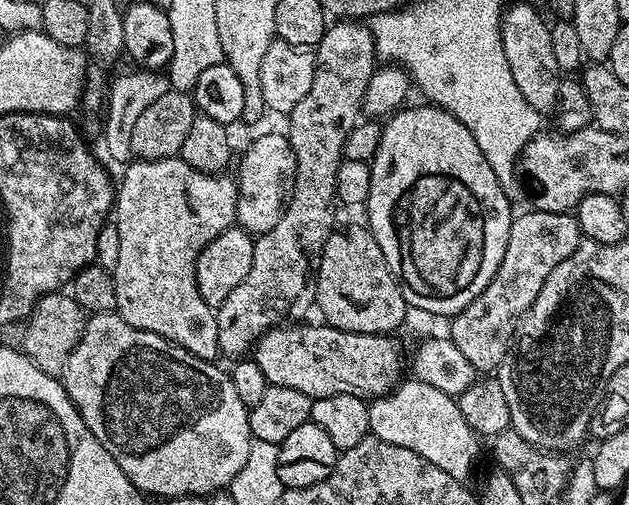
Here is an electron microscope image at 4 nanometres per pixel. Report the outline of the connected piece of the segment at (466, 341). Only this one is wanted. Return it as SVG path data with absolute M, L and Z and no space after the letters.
M533 208L531 212L524 213L521 217L520 214L513 216L510 239L506 243L506 255L502 255L502 263L494 279L486 283L486 291L482 291L478 299L474 299L460 313L451 318L451 341L456 344L458 351L462 351L462 355L466 355L466 359L470 359L470 363L478 371L499 370L517 340L520 322L530 311L534 299L538 299L538 291L542 291L542 285L546 283L546 279L550 279L550 273L554 271L554 267L558 267L562 259L570 259L570 255L574 255L574 251L580 246L582 234L571 212L551 213L537 208Z

